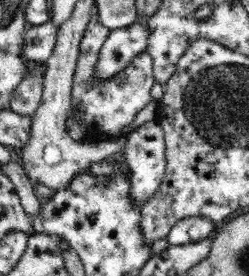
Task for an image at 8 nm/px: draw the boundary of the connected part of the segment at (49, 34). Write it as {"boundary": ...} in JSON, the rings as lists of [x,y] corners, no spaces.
{"boundary":[[[50,21],[44,23],[44,25],[26,28],[26,31],[23,33],[22,41],[20,42],[20,51],[22,55],[36,62],[45,62],[52,53],[56,41],[57,29],[58,27],[54,27]]]}

